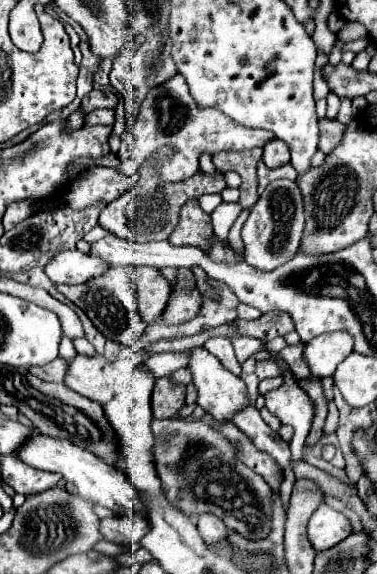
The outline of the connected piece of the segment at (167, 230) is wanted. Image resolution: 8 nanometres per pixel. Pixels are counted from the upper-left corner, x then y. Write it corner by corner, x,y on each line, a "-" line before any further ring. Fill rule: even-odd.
146,165
138,173
140,173
138,183
132,189
128,189
124,195
114,199
110,205
106,205
98,219
98,223
104,229
108,229
110,233
114,233
126,241
138,241
138,243
166,239
178,223
178,213
180,213
182,203
186,203
192,197
198,199
204,193
220,193
226,187
226,181
222,175
210,177
202,171
198,175
194,175
192,179
180,181
180,183
160,181
160,177
154,173
154,169
146,167

